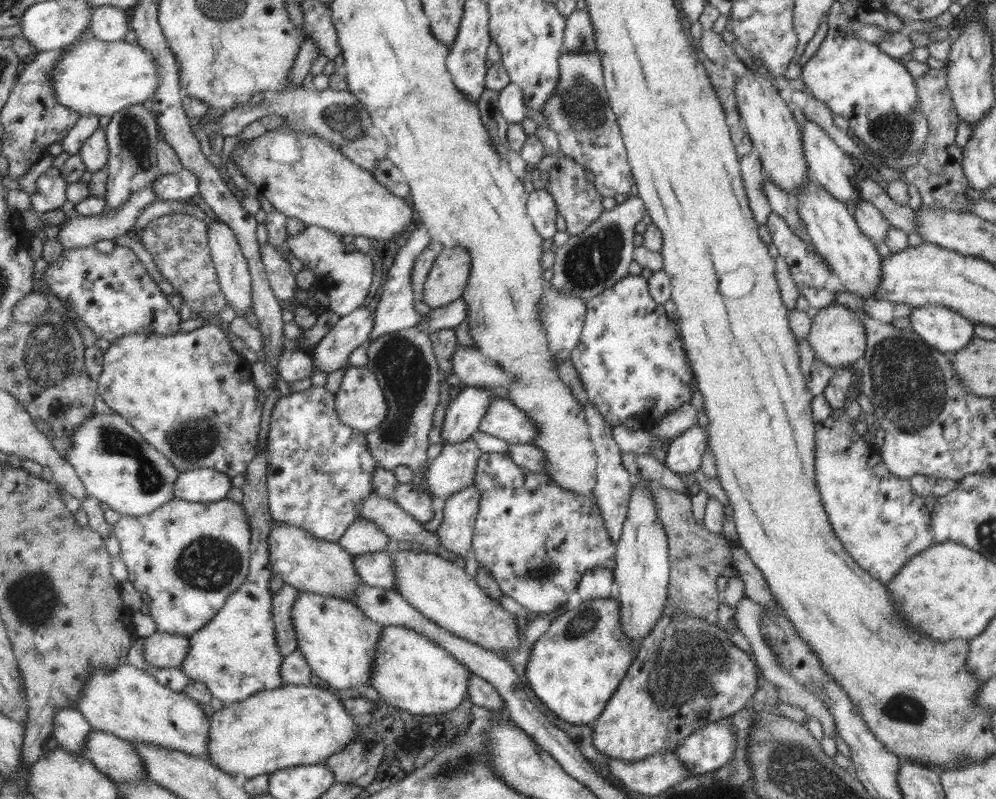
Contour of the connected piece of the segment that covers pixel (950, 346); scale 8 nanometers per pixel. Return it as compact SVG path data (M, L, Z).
M942 305L917 306L909 318L911 329L928 346L945 354L958 352L975 336L974 323Z

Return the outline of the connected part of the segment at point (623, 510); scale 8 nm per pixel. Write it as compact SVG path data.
M590 401L583 406L583 410L585 411L585 419L589 426L589 437L596 457L594 501L600 507L607 533L616 545L620 540L623 524L628 514L629 498L631 497L631 490L634 488L634 477L622 464L622 452L618 443L613 439L613 427L604 420L596 405L593 405Z

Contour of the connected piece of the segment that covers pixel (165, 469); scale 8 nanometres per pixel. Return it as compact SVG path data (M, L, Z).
M94 410L88 418L85 418L81 422L79 427L76 427L73 430L69 440L71 440L71 445L67 450L67 461L74 467L78 478L83 482L88 497L94 497L99 502L102 501L104 504L108 504L110 509L115 510L122 515L135 517L150 514L153 510L159 509L160 506L165 505L168 501L174 499L173 484L176 477L180 474L179 470L163 454L160 454L153 446L150 446L144 438L142 438L142 435L135 428L132 428L132 426L130 426L118 413L100 414Z

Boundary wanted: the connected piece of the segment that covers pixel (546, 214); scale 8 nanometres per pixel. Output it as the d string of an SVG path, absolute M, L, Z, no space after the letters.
M538 184L536 189L528 195L527 213L542 239L552 239L558 231L557 206L554 197L546 192L542 184Z

